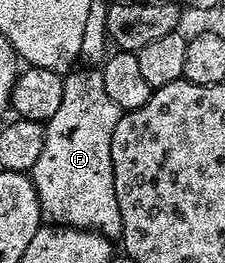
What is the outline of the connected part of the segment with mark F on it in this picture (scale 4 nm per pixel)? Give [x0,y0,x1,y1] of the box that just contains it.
[30,67,124,241]

